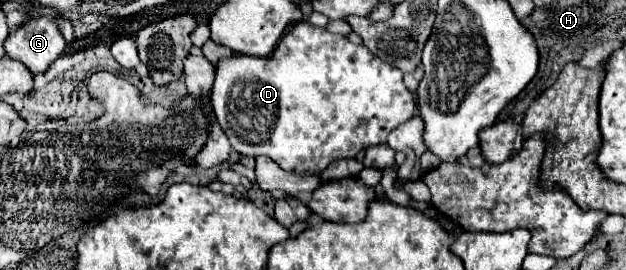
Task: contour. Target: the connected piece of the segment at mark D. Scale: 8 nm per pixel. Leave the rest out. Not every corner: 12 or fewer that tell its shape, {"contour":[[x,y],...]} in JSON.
{"contour":[[294,25],[218,61],[240,155],[322,173],[412,119],[402,71]]}

